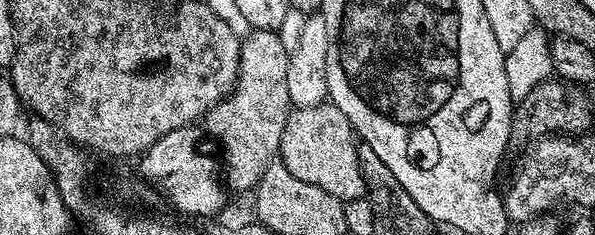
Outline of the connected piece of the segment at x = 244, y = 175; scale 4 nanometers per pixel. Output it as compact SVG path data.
M255 30L242 37L235 88L226 100L209 109L201 120L208 134L219 140L223 147L225 184L232 193L250 193L259 184L267 167L276 163L281 134L285 134L285 122L292 107L289 98L289 53L282 45L278 31Z

